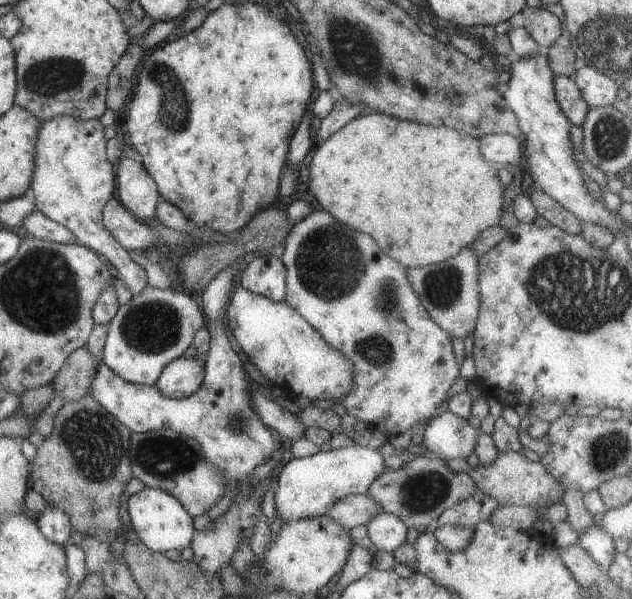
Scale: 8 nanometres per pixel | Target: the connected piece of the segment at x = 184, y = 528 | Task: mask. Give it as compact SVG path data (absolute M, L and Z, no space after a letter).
M145 487L141 492L133 494L127 500L127 512L131 517L132 530L142 544L153 553L167 551L183 551L189 547L195 536L194 519L183 508L181 502L167 492Z

